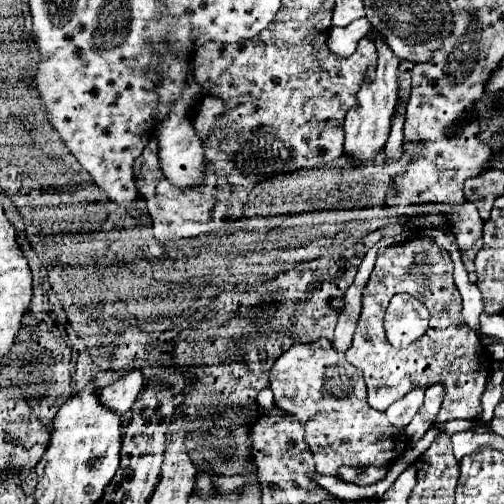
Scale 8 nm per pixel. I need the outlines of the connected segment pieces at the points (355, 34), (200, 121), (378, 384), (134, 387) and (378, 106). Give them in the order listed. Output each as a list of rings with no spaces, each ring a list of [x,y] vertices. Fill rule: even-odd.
[[[366,18],[354,20],[352,26],[346,28],[338,28],[332,26],[330,38],[328,38],[328,48],[332,48],[332,52],[340,54],[340,56],[350,56],[356,50],[356,44],[360,38],[364,38],[370,30],[370,24],[366,22]]]
[[[206,96],[194,113],[194,127],[200,136],[208,136],[212,120],[224,112],[222,100]]]
[[[410,238],[400,244],[392,244],[378,250],[376,266],[372,270],[370,282],[364,288],[362,314],[354,332],[350,348],[344,352],[346,360],[364,372],[368,404],[381,412],[396,400],[406,396],[416,386],[430,386],[436,382],[450,380],[456,376],[456,382],[450,388],[456,392],[458,406],[470,406],[468,410],[460,408],[460,418],[476,418],[480,414],[480,396],[486,388],[490,374],[490,354],[482,346],[476,332],[472,332],[462,318],[462,296],[452,278],[454,262],[450,254],[440,248],[432,238]],[[398,292],[412,294],[430,310],[430,328],[424,336],[414,340],[408,348],[392,348],[386,344],[386,334],[382,328],[382,316],[390,298]],[[458,376],[462,380],[458,380]],[[472,398],[474,402],[468,402]]]
[[[132,368],[130,372],[122,374],[116,382],[112,382],[110,386],[100,390],[100,400],[104,400],[104,404],[108,404],[108,408],[112,408],[114,412],[128,412],[140,392],[140,388],[144,386],[144,374],[140,368]]]
[[[376,36],[374,38],[376,50],[378,50],[378,62],[376,62],[376,76],[374,80],[366,78],[360,86],[360,90],[356,92],[356,106],[348,110],[346,114],[346,122],[344,122],[344,132],[346,132],[346,140],[344,140],[344,152],[354,156],[354,162],[364,162],[364,160],[372,160],[372,156],[386,144],[388,134],[390,134],[390,124],[392,124],[392,116],[396,110],[396,102],[398,102],[398,56],[388,48],[388,44],[384,42],[384,38]]]

